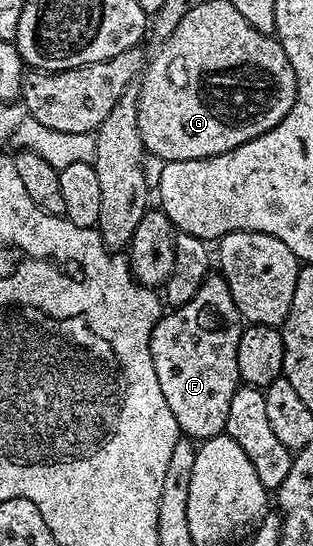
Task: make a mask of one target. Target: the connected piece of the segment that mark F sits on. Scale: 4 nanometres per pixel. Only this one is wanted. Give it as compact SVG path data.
M223 276L205 278L188 303L168 313L157 320L150 336L150 356L158 376L158 388L162 388L162 396L166 396L166 404L170 404L170 412L174 412L174 420L180 426L181 435L192 440L203 440L223 434L226 416L230 412L230 400L234 400L236 387L241 385L238 340L242 340L246 325L244 317L238 312L234 296L230 296L230 288Z

